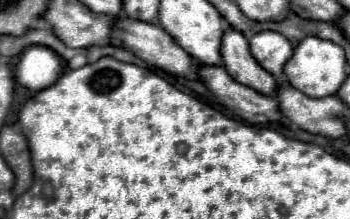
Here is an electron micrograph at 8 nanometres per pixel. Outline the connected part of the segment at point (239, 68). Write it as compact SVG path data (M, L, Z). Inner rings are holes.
M229 30L223 36L221 54L223 54L223 66L229 72L233 80L239 84L245 84L259 94L275 96L275 84L277 78L271 76L267 70L259 68L259 62L251 56L251 50L247 48L247 38L239 30Z

